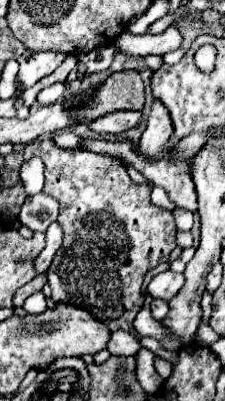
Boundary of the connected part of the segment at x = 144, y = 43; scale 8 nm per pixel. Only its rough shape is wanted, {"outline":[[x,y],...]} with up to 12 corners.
{"outline":[[125,31],[115,39],[127,57],[165,55],[179,49],[181,33]]}

